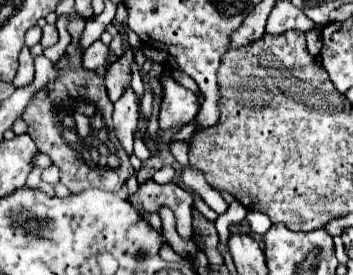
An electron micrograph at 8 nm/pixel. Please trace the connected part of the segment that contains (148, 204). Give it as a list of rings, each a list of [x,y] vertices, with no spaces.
[[[153,179],[143,183],[135,195],[129,197],[131,205],[137,211],[147,211],[147,213],[157,213],[161,205],[169,205],[173,209],[178,226],[178,233],[183,239],[191,239],[193,235],[193,225],[191,225],[191,205],[193,205],[193,195],[183,191],[181,187],[167,183],[159,185]]]

